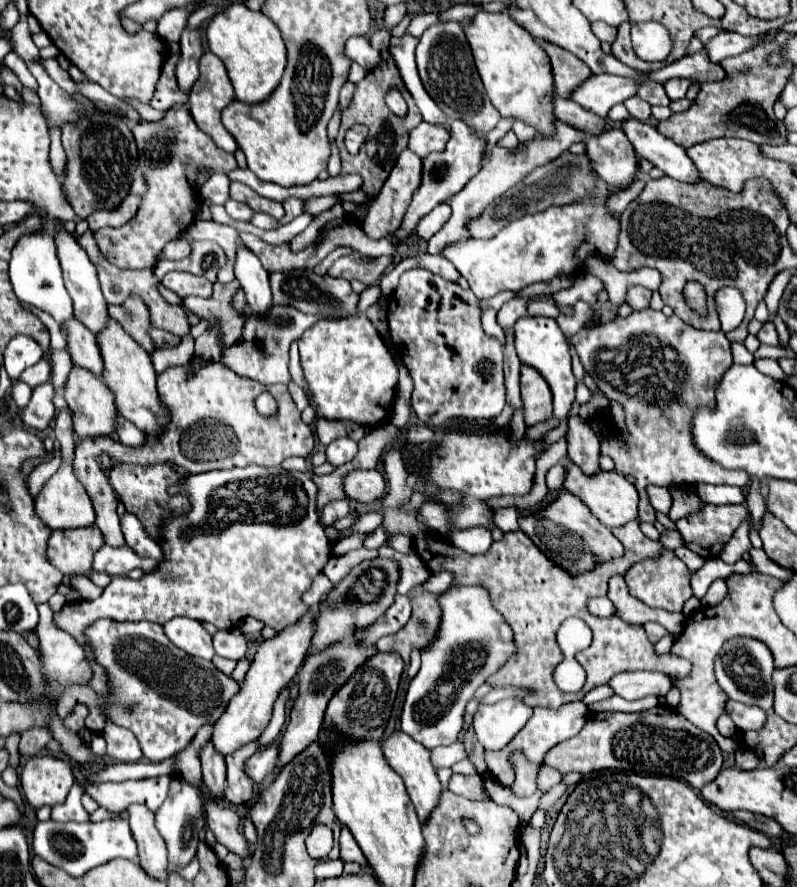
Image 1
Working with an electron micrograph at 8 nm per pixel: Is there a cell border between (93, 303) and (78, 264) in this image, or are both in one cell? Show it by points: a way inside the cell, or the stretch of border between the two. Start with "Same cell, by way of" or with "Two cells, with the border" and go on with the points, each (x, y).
Same cell, by way of (85, 284)

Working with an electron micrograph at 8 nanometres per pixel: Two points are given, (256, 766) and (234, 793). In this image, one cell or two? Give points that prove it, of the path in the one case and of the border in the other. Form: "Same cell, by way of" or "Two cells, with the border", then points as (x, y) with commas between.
Two cells, with the border (256, 786), (255, 782), (246, 774), (245, 765), (246, 762), (254, 755), (254, 752), (261, 748)

